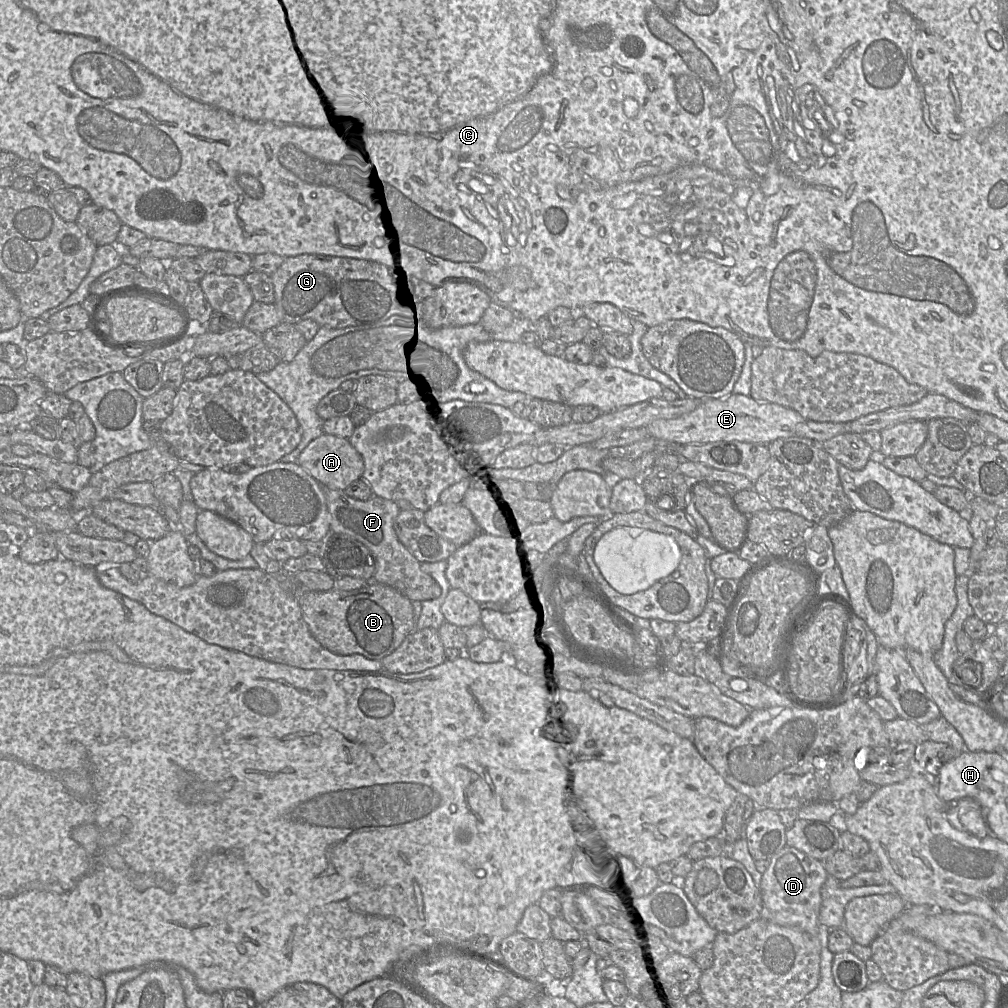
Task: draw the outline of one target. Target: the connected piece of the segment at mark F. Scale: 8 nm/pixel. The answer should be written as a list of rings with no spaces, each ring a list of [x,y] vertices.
[[[323,486],[326,504],[330,513],[330,531],[334,534],[345,534],[364,544],[375,558],[376,583],[395,588],[410,601],[426,601],[441,595],[439,584],[420,569],[417,559],[398,540],[393,524],[400,512],[395,501],[377,496],[367,501],[360,501],[347,496],[342,490]]]

